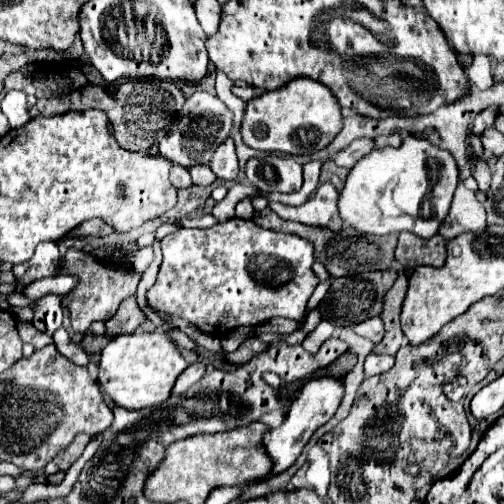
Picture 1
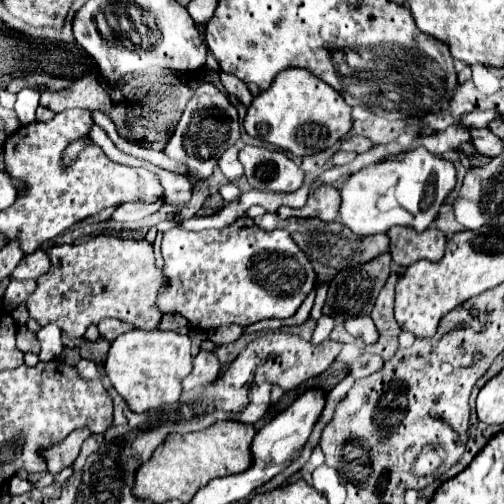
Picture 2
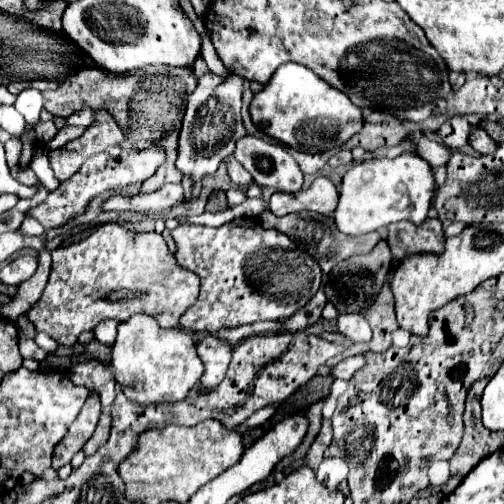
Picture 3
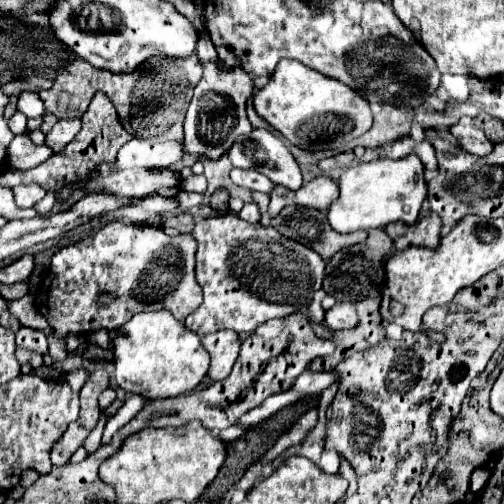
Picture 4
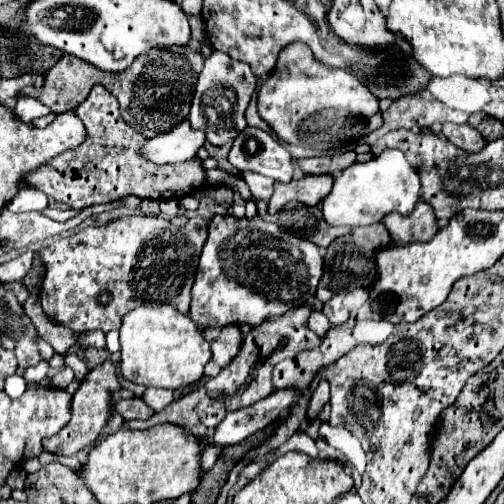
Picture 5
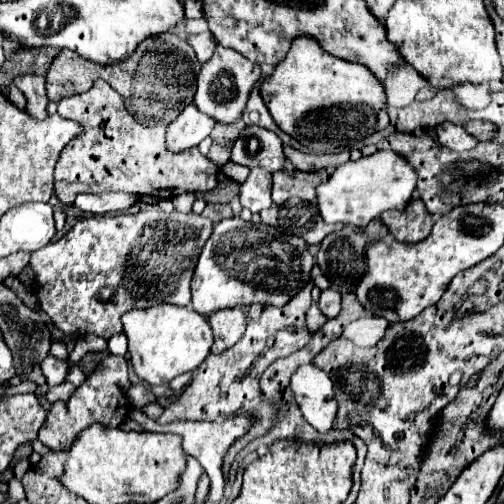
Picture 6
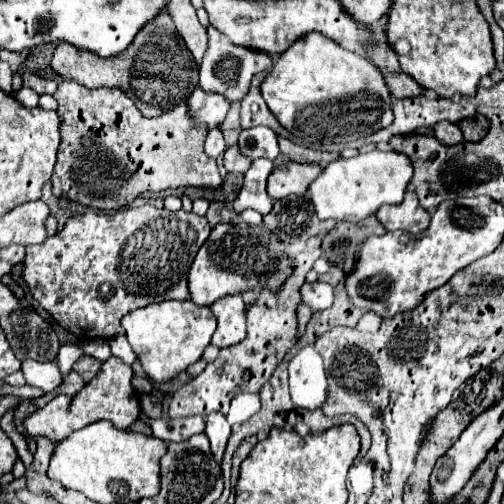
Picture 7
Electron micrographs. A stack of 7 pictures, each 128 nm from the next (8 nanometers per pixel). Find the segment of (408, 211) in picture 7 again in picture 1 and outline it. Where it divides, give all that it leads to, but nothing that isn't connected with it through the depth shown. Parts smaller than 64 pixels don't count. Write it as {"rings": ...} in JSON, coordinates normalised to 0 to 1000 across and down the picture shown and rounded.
{"rings":[[[798,460],[790,468],[786,516],[810,536],[817,536],[833,524],[873,532],[885,516],[885,476],[873,464],[841,476],[841,472],[825,468],[821,460]]]}

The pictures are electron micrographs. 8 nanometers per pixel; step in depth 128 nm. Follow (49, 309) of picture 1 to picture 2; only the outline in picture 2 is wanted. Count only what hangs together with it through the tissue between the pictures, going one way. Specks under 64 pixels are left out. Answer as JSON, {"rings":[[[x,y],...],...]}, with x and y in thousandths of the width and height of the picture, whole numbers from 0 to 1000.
{"rings":[[[111,643],[83,647],[71,667],[83,687],[83,698],[75,702],[79,714],[111,714],[123,702],[123,671],[119,671],[119,651]]]}

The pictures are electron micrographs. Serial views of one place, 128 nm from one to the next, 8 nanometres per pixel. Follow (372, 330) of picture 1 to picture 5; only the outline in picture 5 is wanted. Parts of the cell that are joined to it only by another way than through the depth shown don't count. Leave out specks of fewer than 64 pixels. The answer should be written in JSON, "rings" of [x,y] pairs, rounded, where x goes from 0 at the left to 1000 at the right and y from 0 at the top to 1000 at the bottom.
{"rings":[[[675,583],[659,587],[659,591],[643,603],[643,615],[639,615],[639,619],[651,627],[651,635],[655,635],[659,643],[679,643],[679,639],[690,635],[690,615],[679,607],[679,587],[675,587]]]}

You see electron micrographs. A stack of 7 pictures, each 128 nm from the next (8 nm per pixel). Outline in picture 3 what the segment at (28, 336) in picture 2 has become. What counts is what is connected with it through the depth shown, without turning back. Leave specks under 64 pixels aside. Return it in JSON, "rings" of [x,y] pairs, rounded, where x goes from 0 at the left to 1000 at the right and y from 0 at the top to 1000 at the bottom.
{"rings":[[[40,671],[36,687],[44,710],[67,710],[75,718],[83,718],[91,710],[91,698],[83,690],[75,690],[75,683],[67,675]]]}

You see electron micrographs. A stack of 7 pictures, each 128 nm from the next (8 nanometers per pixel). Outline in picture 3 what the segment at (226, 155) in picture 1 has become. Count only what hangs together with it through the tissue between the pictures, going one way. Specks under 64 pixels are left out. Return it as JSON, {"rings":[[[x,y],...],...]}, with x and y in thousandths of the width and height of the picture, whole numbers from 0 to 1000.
{"rings":[[[464,313],[452,317],[452,345],[456,345],[460,361],[476,373],[488,373],[500,365],[500,349],[492,349],[492,337],[484,337],[484,329],[476,321],[468,321]]]}

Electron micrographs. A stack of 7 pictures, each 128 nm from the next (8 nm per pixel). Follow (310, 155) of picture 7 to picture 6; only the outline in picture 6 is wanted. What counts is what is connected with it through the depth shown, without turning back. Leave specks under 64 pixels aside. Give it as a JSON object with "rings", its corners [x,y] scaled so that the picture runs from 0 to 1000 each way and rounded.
{"rings":[[[563,290],[563,306],[567,313],[583,325],[583,333],[615,341],[615,337],[663,337],[667,333],[667,317],[659,317],[659,310],[615,310],[615,306],[599,306],[591,298],[583,298],[579,290]]]}

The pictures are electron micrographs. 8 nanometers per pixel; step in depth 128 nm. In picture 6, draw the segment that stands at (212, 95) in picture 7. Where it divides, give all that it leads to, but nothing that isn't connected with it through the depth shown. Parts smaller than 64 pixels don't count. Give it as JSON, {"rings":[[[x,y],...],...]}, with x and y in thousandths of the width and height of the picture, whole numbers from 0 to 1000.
{"rings":[[[373,206],[333,250],[333,290],[345,302],[393,290],[421,262],[425,246],[429,238],[421,238],[421,230],[405,230],[385,206]]]}

